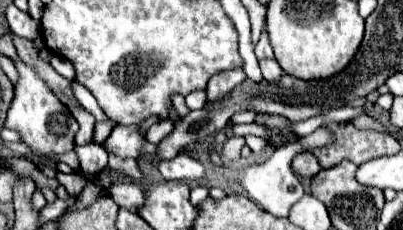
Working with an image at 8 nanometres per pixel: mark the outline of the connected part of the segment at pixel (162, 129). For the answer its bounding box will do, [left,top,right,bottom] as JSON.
[146,120,174,144]

